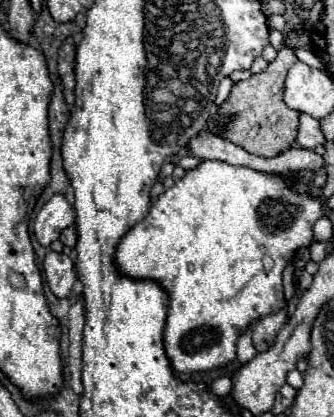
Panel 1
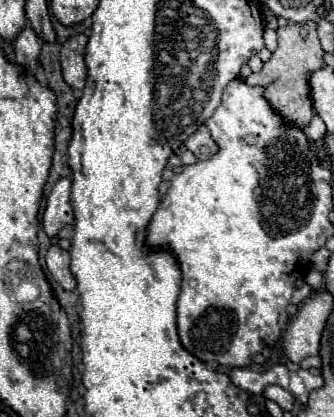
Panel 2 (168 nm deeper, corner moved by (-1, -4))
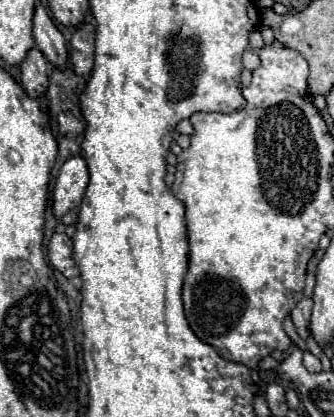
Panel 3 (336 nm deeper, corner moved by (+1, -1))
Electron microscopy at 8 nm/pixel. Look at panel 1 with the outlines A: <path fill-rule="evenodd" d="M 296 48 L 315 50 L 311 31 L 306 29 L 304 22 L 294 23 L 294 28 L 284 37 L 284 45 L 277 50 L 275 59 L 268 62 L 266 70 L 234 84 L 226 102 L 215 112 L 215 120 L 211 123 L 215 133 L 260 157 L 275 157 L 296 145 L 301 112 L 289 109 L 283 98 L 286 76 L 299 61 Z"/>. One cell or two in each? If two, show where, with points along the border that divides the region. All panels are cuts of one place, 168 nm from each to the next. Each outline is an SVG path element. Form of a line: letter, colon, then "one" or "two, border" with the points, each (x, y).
A: one

